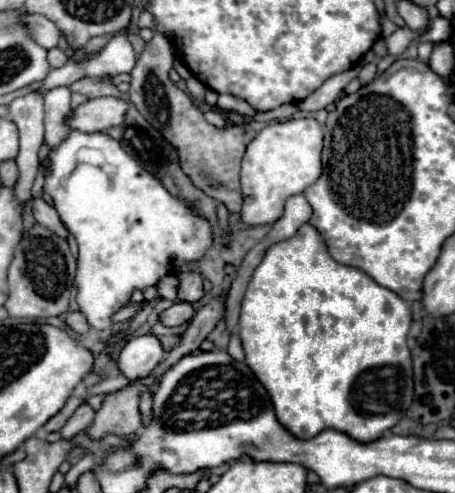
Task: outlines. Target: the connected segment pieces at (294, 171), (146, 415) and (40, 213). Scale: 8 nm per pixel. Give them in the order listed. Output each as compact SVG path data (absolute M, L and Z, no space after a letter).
M291 119L283 123L273 123L261 129L253 143L245 149L241 161L241 189L243 189L243 211L241 221L245 225L271 225L283 215L285 199L297 193L303 193L309 185L313 185L321 175L321 149L323 149L323 127L315 119Z
M145 393L143 397L141 397L141 414L144 426L148 426L152 419L152 404L153 404L153 395L151 393Z
M35 197L35 199L33 199L31 209L33 209L33 217L35 217L35 221L37 221L39 225L55 231L59 237L67 237L67 231L63 229L63 223L61 223L57 211L55 211L51 205L47 205L41 197Z

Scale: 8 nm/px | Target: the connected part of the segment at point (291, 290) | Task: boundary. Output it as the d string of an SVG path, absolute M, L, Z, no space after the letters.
M309 223L299 227L295 237L279 241L265 251L263 261L255 267L251 281L247 285L245 297L241 301L239 327L241 327L241 343L245 349L247 365L251 367L251 371L257 375L257 379L267 389L267 393L273 401L277 419L299 439L311 439L317 433L321 433L323 429L337 429L337 431L351 435L357 441L369 443L369 441L375 441L377 437L381 437L383 433L387 433L403 417L403 413L409 409L409 403L413 401L413 371L411 371L411 355L409 355L409 347L407 347L407 333L411 327L411 309L397 293L391 293L389 289L377 285L369 275L361 273L359 269L341 265L335 259L329 259L329 249L325 247L321 233Z

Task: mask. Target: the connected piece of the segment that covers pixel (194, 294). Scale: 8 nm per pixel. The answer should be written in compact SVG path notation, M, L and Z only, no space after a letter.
M179 273L179 301L199 301L203 297L203 277L199 273Z

